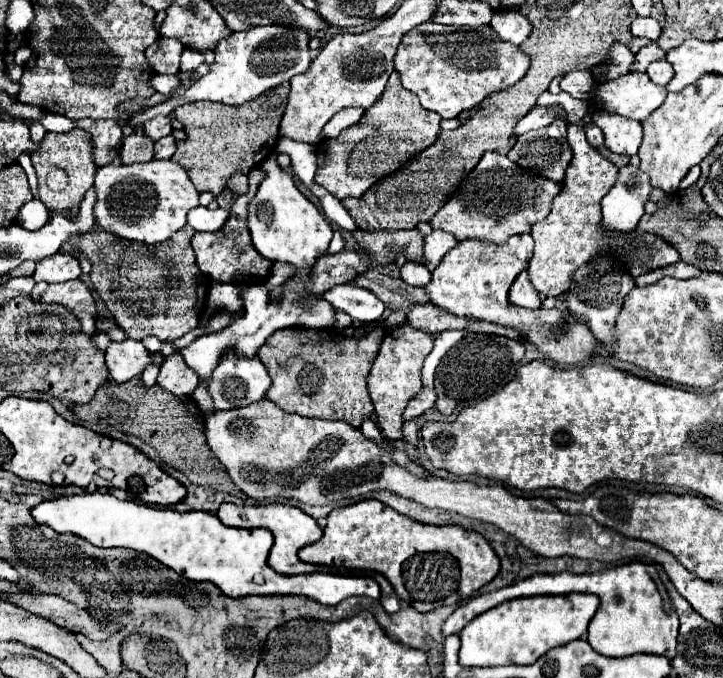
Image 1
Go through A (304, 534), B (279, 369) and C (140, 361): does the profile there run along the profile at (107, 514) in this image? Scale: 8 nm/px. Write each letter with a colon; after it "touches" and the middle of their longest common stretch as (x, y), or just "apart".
A: touches (270, 546)
B: apart
C: apart

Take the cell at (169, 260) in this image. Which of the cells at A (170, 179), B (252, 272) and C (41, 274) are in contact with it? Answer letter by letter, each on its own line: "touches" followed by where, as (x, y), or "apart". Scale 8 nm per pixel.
A: touches (136, 240)
B: touches (195, 259)
C: touches (72, 254)

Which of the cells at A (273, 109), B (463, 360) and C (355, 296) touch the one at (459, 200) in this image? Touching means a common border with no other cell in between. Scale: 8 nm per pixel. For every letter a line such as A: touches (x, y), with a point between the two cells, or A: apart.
A: apart
B: apart
C: apart

